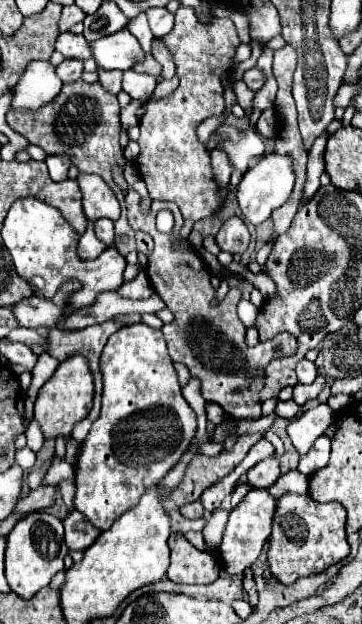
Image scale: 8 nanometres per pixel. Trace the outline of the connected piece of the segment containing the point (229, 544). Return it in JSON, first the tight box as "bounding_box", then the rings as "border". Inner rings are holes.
{"bounding_box":[217,489,275,575],"border":[[[251,489],[243,501],[231,509],[225,531],[223,531],[223,539],[217,547],[217,555],[221,561],[221,567],[229,573],[229,575],[241,575],[245,569],[249,569],[263,545],[267,543],[269,535],[271,535],[271,517],[273,517],[273,507],[275,507],[275,499],[267,493],[267,491],[255,491]]]}

